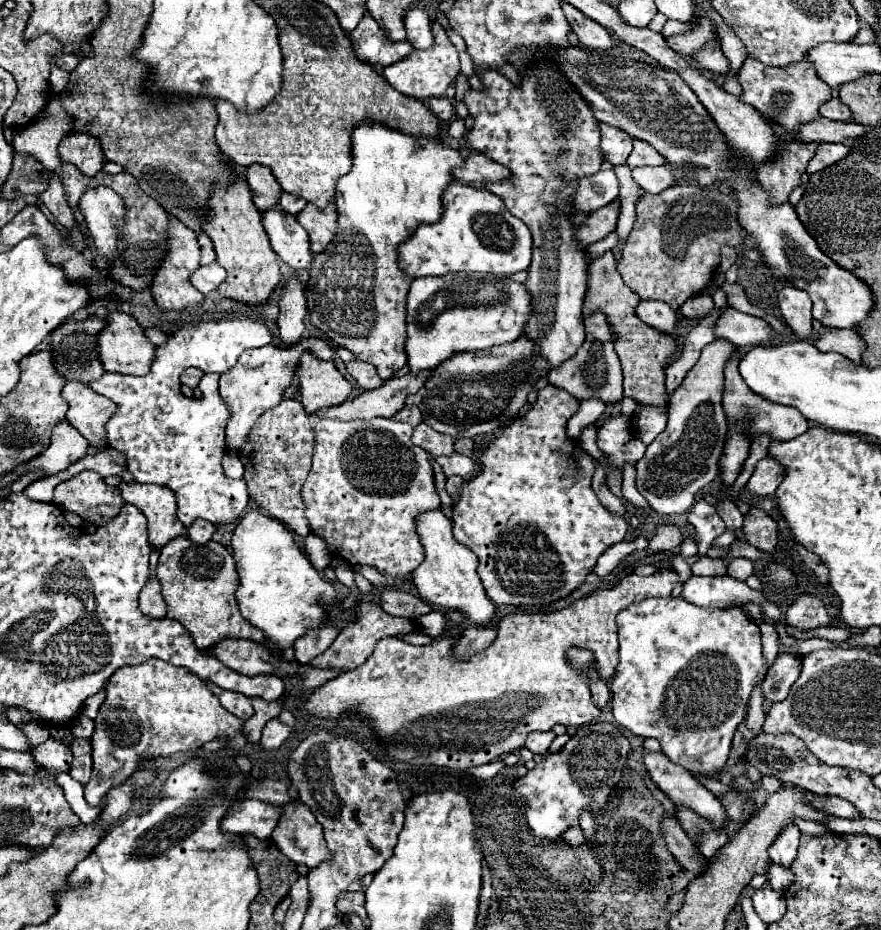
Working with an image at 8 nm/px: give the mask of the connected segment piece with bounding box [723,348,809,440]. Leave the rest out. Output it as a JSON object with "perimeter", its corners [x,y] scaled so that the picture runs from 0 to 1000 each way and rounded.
{"perimeter":[[[837,374],[830,385],[825,387],[825,394],[823,394],[823,422],[821,422],[821,439],[823,439],[823,445],[825,445],[825,452],[827,454],[834,454],[839,456],[841,460],[850,460],[850,467],[855,471],[859,471],[862,467],[875,467],[875,471],[882,471],[882,473],[898,473],[898,471],[905,471],[909,469],[911,465],[916,465],[918,460],[918,454],[911,445],[905,443],[905,439],[898,439],[898,437],[886,437],[886,434],[875,434],[873,430],[866,430],[862,426],[857,426],[857,422],[848,422],[848,413],[843,411],[843,406],[839,404],[839,387],[841,387],[841,374]]]}

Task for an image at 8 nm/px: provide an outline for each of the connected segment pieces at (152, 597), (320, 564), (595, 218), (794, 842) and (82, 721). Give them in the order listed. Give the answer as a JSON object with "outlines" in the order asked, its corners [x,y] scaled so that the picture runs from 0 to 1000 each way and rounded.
{"outlines":[[[[171,589],[169,626],[160,634],[160,643],[158,643],[158,656],[171,665],[185,665],[187,662],[187,645],[183,641],[183,628],[180,628],[180,622],[176,617],[182,594],[182,590]]],[[[352,573],[345,577],[344,587],[346,587],[346,594],[348,594],[351,604],[353,604],[360,613],[367,613],[367,611],[373,609],[376,598],[373,598],[373,594],[371,594],[367,581],[362,581],[362,576]]],[[[703,217],[682,224],[680,228],[673,228],[657,245],[653,245],[653,258],[657,260],[657,267],[664,269],[669,262],[694,252],[698,247],[700,234],[703,234]]],[[[891,886],[880,905],[873,910],[873,923],[886,931],[898,931],[898,927],[905,920],[905,912],[907,912],[907,890],[902,886]]],[[[90,770],[81,776],[81,787],[85,791],[96,791],[96,794],[103,794],[106,791],[106,785],[108,785],[108,778],[103,772],[99,770]]]]}

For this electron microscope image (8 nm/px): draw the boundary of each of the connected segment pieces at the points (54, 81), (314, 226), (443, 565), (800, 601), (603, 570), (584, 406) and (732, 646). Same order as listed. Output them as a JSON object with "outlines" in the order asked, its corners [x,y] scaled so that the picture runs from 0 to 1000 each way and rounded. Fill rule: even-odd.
{"outlines":[[[[58,71],[58,84],[56,84],[56,90],[58,90],[58,97],[60,97],[62,101],[67,101],[67,99],[74,95],[76,86],[78,86],[78,80],[76,80],[76,77],[72,77],[69,73]]],[[[348,219],[344,228],[339,228],[337,239],[348,247],[353,271],[364,271],[383,249],[380,241],[380,219],[371,219],[369,224],[360,224],[358,219]]],[[[485,548],[485,551],[478,551],[476,557],[471,559],[471,572],[482,594],[480,604],[467,617],[476,634],[476,641],[487,649],[496,649],[501,654],[526,656],[530,658],[532,667],[537,667],[544,673],[555,671],[564,654],[557,645],[553,645],[551,632],[541,619],[541,606],[544,606],[541,598],[535,596],[535,591],[528,589],[526,585],[516,583],[512,572],[512,559],[505,557],[501,548]]],[[[923,639],[907,641],[893,654],[891,669],[893,669],[893,673],[900,673],[909,680],[918,680],[930,673],[943,673],[943,665],[941,665],[934,647]]],[[[730,576],[724,577],[721,582],[711,582],[707,581],[703,583],[703,585],[698,585],[698,587],[694,587],[680,602],[678,602],[678,606],[673,609],[673,617],[678,617],[678,619],[689,619],[689,617],[694,617],[694,615],[698,615],[698,611],[703,609],[703,604],[705,604],[705,600],[709,600],[712,596],[716,596],[719,591],[728,591],[734,589],[736,581]]],[[[662,430],[657,443],[646,452],[646,458],[648,458],[648,467],[646,469],[655,473],[659,469],[659,462],[666,456],[675,456],[684,447],[684,443],[687,443],[687,434],[682,430],[673,430],[673,432]]],[[[757,641],[714,649],[700,660],[700,675],[703,714],[694,731],[694,757],[698,774],[723,791],[746,794],[759,817],[780,826],[782,830],[793,830],[798,834],[814,832],[814,828],[818,828],[818,824],[825,819],[832,789],[846,772],[852,744],[859,735],[864,735],[873,720],[866,708],[862,673],[850,667],[839,652],[796,654],[782,649],[773,641]]]]}

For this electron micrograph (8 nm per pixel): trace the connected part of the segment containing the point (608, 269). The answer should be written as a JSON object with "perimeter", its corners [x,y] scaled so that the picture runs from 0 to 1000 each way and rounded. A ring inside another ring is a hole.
{"perimeter":[[[687,271],[673,284],[669,286],[669,312],[664,318],[664,331],[662,338],[669,340],[675,333],[687,335],[689,346],[698,361],[698,376],[705,387],[707,398],[707,422],[709,426],[716,426],[725,434],[741,434],[741,437],[755,437],[757,424],[755,424],[755,396],[759,391],[759,385],[766,378],[766,366],[753,357],[746,357],[743,353],[730,348],[721,340],[721,327],[725,327],[725,318],[707,305],[700,288],[698,288],[698,275],[696,271]]]}

